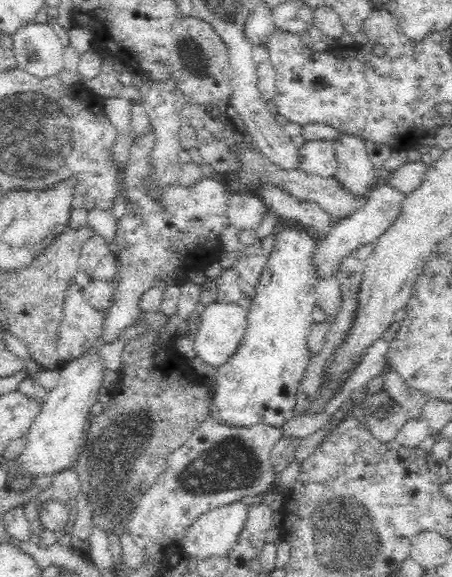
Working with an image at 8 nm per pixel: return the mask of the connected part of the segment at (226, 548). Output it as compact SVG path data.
M239 501L199 514L185 529L179 544L183 553L196 560L228 556L245 525L247 506Z

